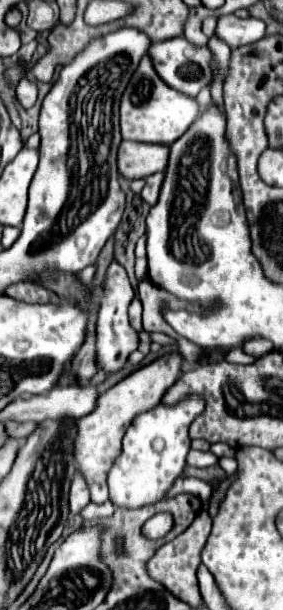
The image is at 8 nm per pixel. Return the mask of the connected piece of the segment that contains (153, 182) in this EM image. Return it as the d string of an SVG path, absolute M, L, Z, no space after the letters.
M154 173L154 175L146 177L146 185L144 185L140 195L148 205L154 205L158 201L158 193L160 193L162 181L164 181L164 173Z

